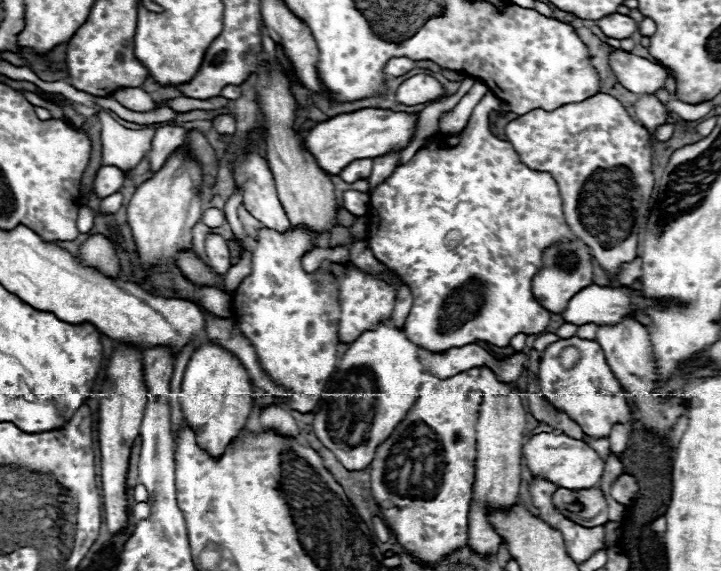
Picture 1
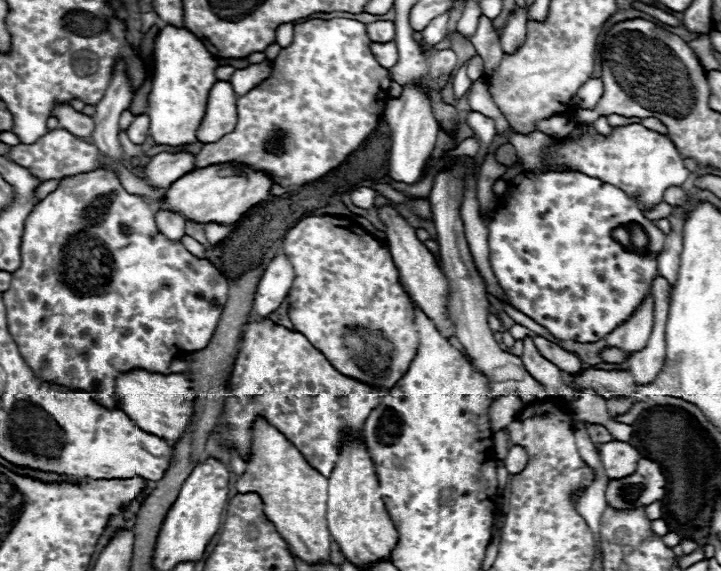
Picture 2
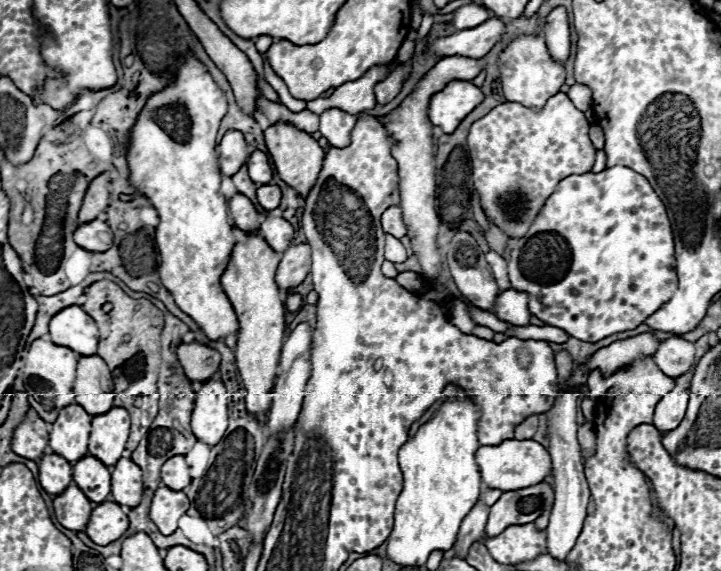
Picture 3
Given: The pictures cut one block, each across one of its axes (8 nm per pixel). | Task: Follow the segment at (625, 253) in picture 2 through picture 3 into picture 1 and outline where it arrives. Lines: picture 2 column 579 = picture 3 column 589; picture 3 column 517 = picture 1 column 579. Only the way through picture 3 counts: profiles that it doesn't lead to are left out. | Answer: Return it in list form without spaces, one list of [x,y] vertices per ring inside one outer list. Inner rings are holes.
[[[572,240],[566,244],[558,244],[554,248],[548,248],[544,252],[544,268],[534,276],[532,280],[532,294],[536,300],[554,314],[560,314],[566,306],[568,300],[582,288],[592,284],[592,260],[590,260],[590,250],[580,242]]]

